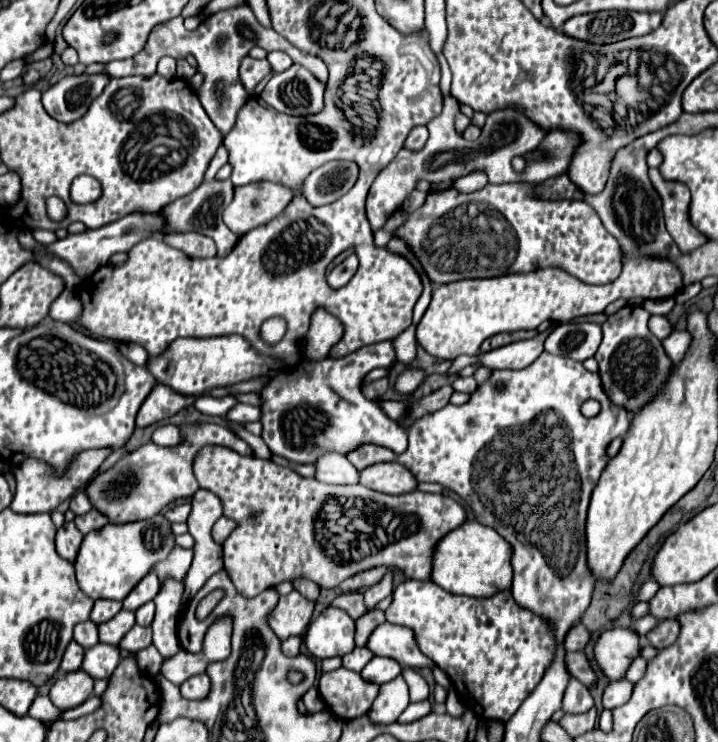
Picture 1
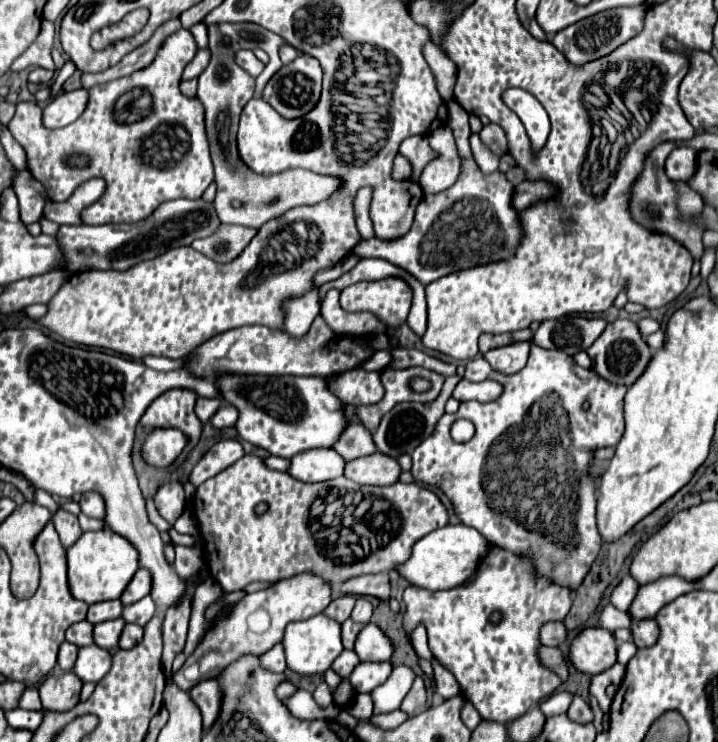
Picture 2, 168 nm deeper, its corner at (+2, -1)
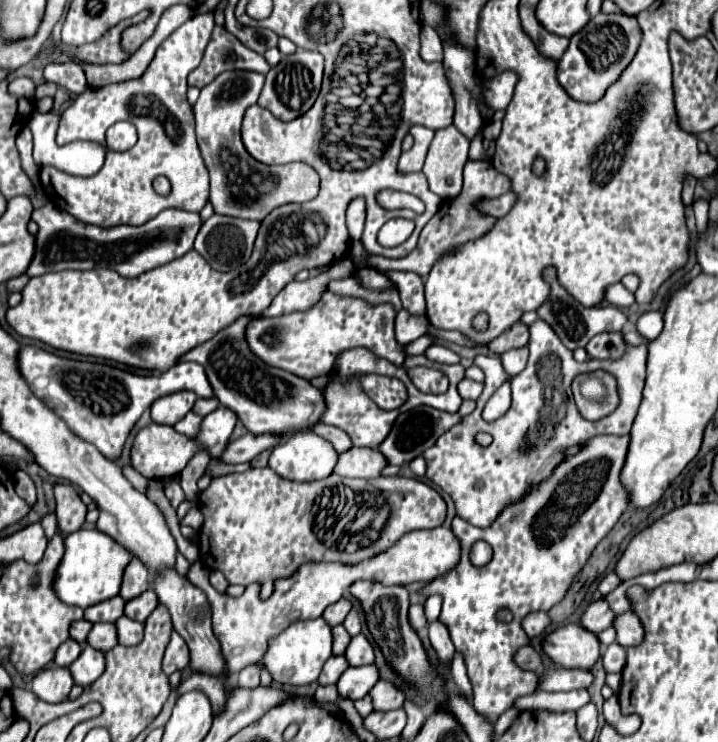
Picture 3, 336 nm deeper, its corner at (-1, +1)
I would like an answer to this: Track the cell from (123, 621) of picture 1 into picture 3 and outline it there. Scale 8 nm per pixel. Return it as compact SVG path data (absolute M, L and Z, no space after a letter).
M109 622L93 624L93 628L89 632L89 638L87 638L87 644L93 646L95 650L101 650L101 652L107 652L113 646L117 646L117 628L115 628L115 624L109 624Z

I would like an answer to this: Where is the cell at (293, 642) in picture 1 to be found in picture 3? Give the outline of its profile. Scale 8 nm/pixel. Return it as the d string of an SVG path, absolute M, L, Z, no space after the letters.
M259 664L245 666L237 674L237 684L239 686L247 686L247 688L255 688L255 686L259 686L259 674L261 674L261 666Z

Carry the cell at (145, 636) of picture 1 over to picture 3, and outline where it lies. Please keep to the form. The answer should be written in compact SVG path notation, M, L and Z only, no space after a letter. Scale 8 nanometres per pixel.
M121 616L115 624L117 624L117 634L119 634L119 644L135 646L143 640L143 624L141 622Z

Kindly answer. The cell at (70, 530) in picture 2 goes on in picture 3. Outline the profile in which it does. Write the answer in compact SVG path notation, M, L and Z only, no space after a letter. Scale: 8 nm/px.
M55 486L55 514L57 514L57 528L65 534L81 530L85 524L85 504L81 502L79 494L71 486Z

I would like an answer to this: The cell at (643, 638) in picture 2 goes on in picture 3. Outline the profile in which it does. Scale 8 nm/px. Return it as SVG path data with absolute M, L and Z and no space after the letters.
M633 612L619 614L615 618L615 624L613 626L617 630L617 642L621 646L625 646L625 648L637 646L643 640L643 636L645 636L645 628L641 626L641 620Z

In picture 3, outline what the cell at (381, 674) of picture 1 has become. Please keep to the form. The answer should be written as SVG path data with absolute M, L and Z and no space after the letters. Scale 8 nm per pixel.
M371 664L371 666L351 666L341 674L341 678L337 682L337 690L345 698L359 700L365 694L369 694L369 690L375 686L377 680L379 680L379 670L377 670L375 664Z

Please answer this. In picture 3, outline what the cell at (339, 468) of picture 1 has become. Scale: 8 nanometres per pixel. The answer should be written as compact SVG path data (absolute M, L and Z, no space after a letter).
M299 432L273 448L269 468L279 476L297 482L323 480L333 474L339 454L313 432Z

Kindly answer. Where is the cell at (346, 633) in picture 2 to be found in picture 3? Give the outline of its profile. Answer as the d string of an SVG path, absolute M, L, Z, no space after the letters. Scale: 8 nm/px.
M343 624L335 626L333 628L333 654L345 654L349 642L351 642L351 636L345 630L345 626Z

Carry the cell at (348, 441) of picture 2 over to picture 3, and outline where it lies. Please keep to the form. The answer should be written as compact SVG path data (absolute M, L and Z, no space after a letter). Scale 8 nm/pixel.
M319 422L317 426L313 426L313 432L319 434L321 438L329 440L339 454L343 454L345 450L349 450L351 444L353 444L351 438L349 438L349 434L345 434L341 428L335 428L335 426L329 426L329 424L323 424L323 422Z

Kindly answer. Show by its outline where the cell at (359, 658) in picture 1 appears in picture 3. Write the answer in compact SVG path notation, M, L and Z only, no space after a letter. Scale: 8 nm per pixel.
M331 656L329 662L325 662L323 666L323 672L321 672L321 678L319 678L319 684L337 684L339 676L349 668L349 662L345 656Z

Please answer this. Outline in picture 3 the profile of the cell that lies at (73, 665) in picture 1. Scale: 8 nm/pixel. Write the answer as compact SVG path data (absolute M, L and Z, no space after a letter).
M69 638L67 642L63 642L63 644L59 646L53 662L55 662L57 666L61 666L61 668L69 668L69 666L77 660L79 654L81 654L81 646Z

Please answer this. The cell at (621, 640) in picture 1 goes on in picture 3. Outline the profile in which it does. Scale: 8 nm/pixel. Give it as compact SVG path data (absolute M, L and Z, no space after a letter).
M567 624L551 632L543 642L543 650L561 668L591 670L601 658L597 634L579 624Z

